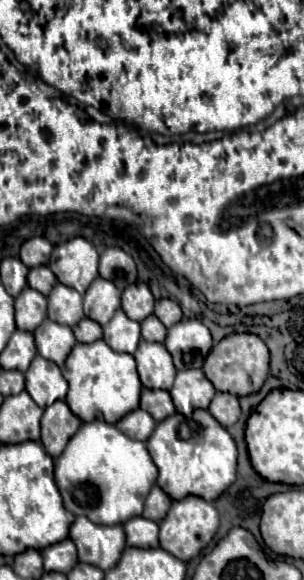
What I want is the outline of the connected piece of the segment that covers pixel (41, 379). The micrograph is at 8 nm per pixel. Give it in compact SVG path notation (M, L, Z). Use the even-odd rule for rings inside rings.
M36 355L30 369L24 375L26 375L26 391L36 401L38 407L46 409L54 401L66 397L68 383L62 377L56 363Z

